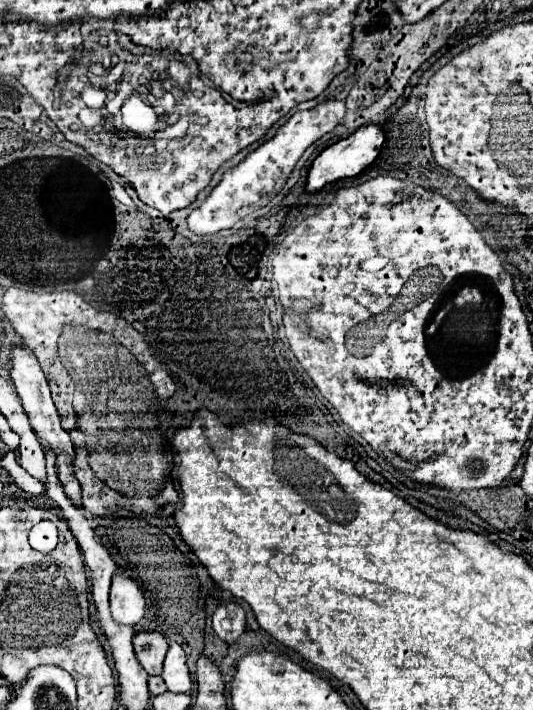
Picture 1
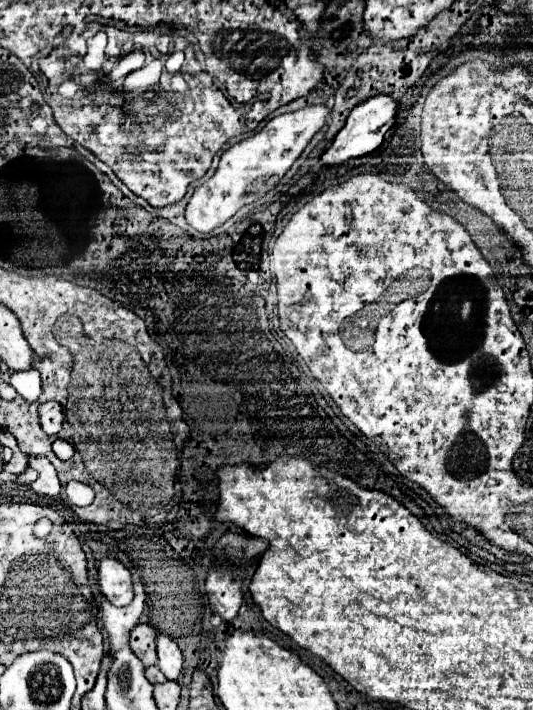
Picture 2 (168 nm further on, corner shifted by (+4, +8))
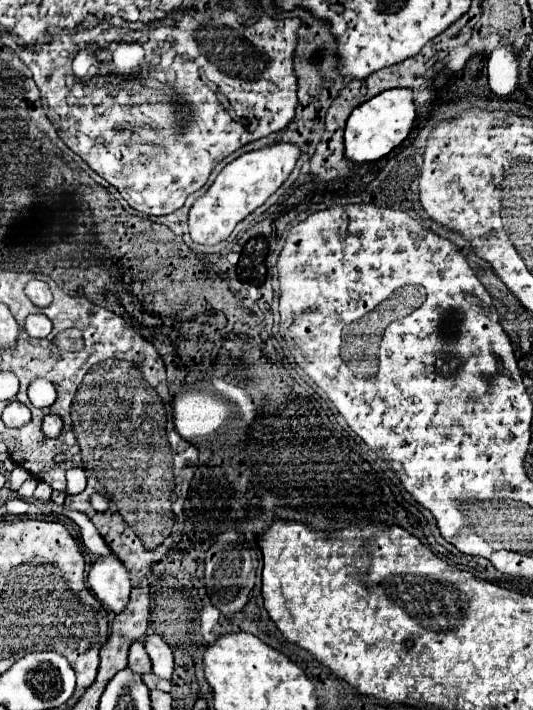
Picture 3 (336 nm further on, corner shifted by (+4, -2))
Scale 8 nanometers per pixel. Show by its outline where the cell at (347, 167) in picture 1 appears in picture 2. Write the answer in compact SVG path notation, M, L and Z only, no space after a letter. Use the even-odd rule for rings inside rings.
M376 94L374 98L368 98L356 106L356 110L350 112L348 122L344 128L336 134L332 146L322 154L324 164L342 164L350 158L358 158L364 154L374 152L384 142L384 130L390 130L388 126L394 126L398 114L398 100L392 94Z

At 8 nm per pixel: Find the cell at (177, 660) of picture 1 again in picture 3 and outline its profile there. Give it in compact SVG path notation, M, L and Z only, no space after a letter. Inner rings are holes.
M150 636L146 642L146 652L152 660L152 672L160 678L166 678L170 680L172 674L174 674L174 656L172 656L172 650L170 646L160 638L160 636Z

